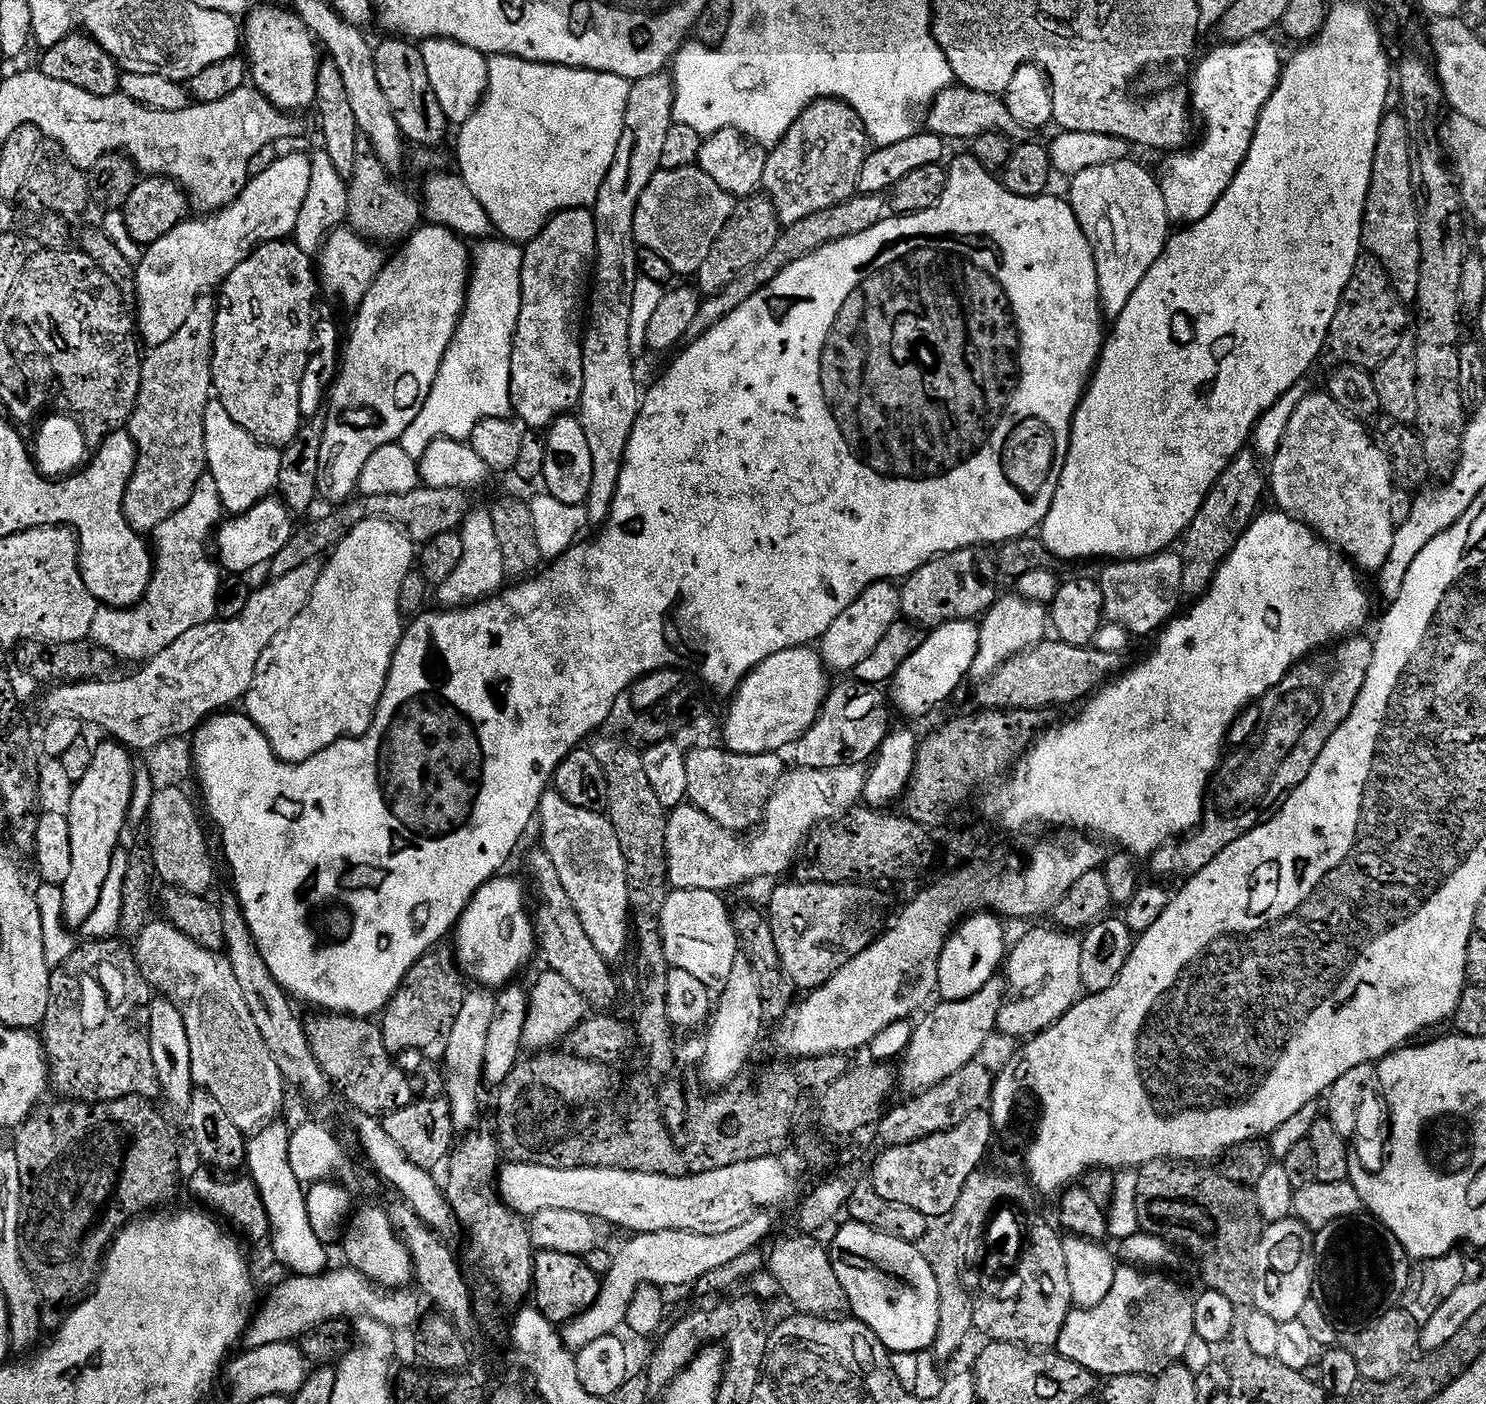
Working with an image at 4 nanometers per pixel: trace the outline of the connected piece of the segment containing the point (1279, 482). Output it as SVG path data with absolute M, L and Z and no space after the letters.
M1323 391L1302 398L1302 406L1294 410L1286 438L1270 462L1270 496L1276 499L1279 511L1301 520L1333 549L1344 551L1361 573L1376 574L1390 558L1398 523L1391 518L1392 462L1376 445L1373 433L1364 428Z

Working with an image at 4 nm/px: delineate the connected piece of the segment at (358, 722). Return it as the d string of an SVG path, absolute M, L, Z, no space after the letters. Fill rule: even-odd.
M373 518L358 522L332 549L318 582L298 618L258 658L252 689L242 701L243 711L266 734L274 754L288 764L301 764L345 738L359 738L372 725L386 678L394 662L406 620L400 610L400 591L406 574L414 570L418 552L403 528L390 520Z

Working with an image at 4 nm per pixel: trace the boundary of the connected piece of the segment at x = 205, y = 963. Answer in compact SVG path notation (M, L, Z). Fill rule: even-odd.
M149 922L142 930L140 936L134 941L134 951L136 961L140 963L140 972L148 980L149 985L155 991L156 988L160 991L157 993L163 994L167 999L171 1000L186 1022L186 1038L190 1038L190 1066L192 1067L193 1085L197 1089L214 1094L214 1098L218 1098L218 1103L226 1109L226 1114L230 1114L230 1118L234 1121L234 1126L238 1126L246 1134L255 1134L268 1124L273 1123L279 1117L276 1115L284 1108L286 1081L282 1070L278 1070L278 1062L274 1058L274 1054L270 1054L270 1046L266 1046L266 1042L262 1042L262 1034L258 1034L258 1025L255 1024L253 1016L250 1015L250 1009L246 1006L246 998L242 995L242 989L238 987L238 978L234 978L232 963L229 962L227 955L220 952L211 952L202 946L198 946L198 942L194 942L189 936L179 932L173 924L167 922L161 922L161 924Z

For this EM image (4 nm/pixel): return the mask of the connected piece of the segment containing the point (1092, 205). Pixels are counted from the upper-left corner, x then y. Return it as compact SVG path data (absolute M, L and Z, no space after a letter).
M1129 158L1106 166L1094 166L1070 180L1072 215L1082 226L1094 250L1100 309L1112 322L1126 310L1126 302L1130 302L1134 290L1138 290L1150 266L1158 262L1170 235L1166 198L1159 179L1155 175L1152 177L1134 160Z

